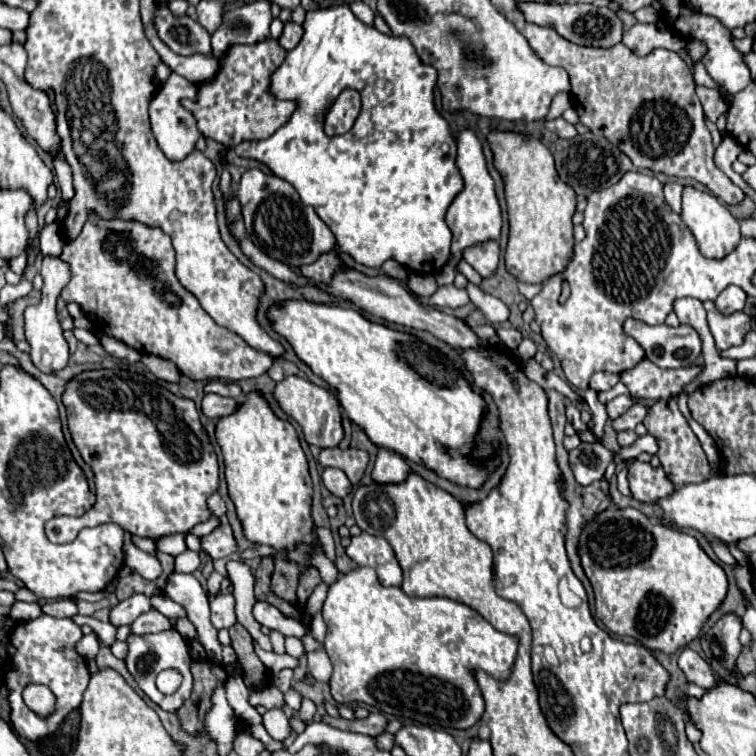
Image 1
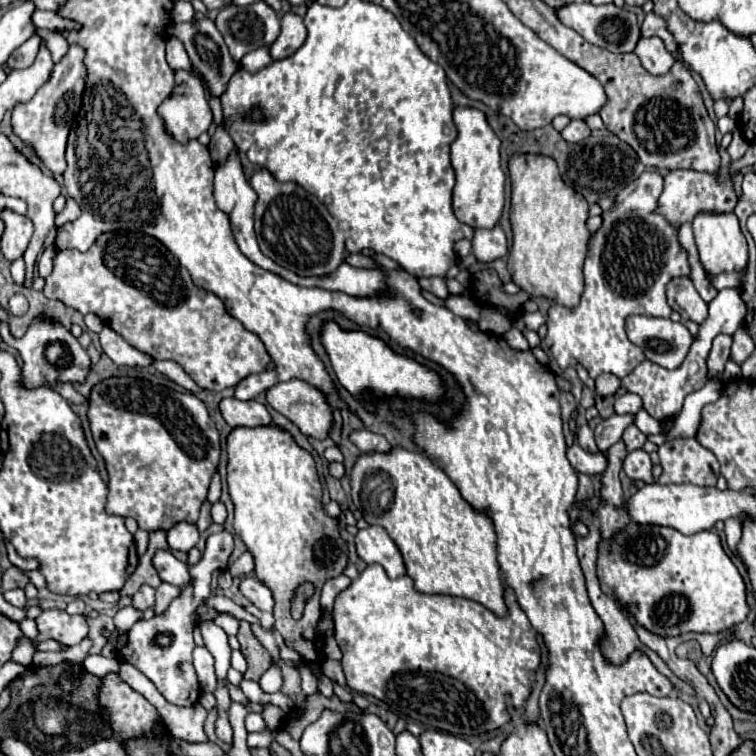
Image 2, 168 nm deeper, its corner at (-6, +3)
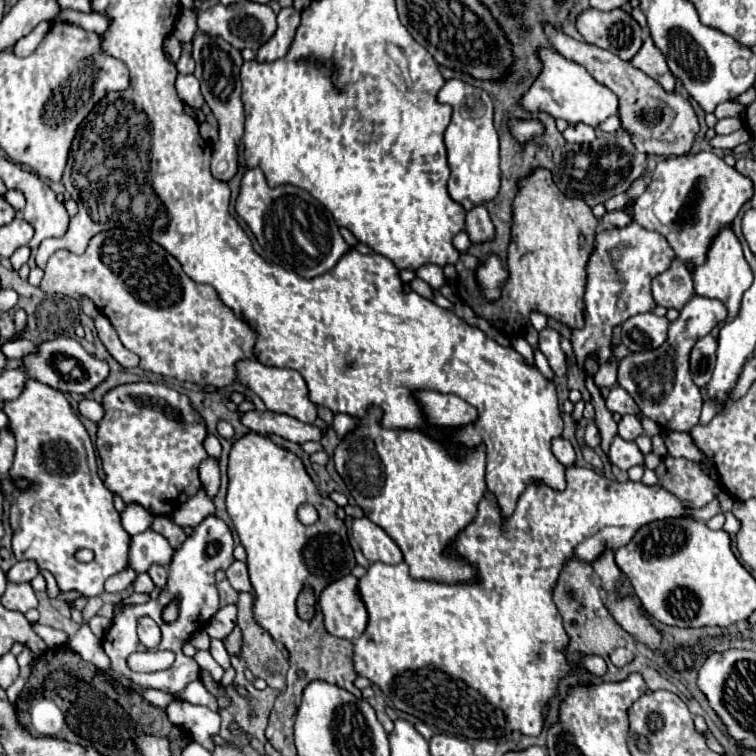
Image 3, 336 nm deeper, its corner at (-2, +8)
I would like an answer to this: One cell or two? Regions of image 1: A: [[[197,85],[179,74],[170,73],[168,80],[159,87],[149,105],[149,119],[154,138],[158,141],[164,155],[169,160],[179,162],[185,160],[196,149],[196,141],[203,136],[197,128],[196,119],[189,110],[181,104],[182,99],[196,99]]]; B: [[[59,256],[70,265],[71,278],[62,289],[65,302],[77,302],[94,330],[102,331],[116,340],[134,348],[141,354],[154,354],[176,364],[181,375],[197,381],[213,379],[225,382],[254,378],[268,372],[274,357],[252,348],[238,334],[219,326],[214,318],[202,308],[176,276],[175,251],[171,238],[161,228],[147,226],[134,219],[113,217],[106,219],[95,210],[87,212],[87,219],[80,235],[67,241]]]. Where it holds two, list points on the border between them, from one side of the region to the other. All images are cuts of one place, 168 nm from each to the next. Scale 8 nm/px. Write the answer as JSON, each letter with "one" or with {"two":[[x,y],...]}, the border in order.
{"A":"one","B":"one"}

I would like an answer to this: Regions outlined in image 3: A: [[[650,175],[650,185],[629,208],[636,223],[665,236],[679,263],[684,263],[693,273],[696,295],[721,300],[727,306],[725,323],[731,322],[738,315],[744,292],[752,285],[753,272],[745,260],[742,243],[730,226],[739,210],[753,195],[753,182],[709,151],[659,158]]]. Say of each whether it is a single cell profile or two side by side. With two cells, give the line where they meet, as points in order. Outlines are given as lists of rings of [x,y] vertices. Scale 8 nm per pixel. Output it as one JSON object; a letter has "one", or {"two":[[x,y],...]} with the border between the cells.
{"A":{"two":[[729,226],[724,226],[712,238],[704,261],[691,271]]}}

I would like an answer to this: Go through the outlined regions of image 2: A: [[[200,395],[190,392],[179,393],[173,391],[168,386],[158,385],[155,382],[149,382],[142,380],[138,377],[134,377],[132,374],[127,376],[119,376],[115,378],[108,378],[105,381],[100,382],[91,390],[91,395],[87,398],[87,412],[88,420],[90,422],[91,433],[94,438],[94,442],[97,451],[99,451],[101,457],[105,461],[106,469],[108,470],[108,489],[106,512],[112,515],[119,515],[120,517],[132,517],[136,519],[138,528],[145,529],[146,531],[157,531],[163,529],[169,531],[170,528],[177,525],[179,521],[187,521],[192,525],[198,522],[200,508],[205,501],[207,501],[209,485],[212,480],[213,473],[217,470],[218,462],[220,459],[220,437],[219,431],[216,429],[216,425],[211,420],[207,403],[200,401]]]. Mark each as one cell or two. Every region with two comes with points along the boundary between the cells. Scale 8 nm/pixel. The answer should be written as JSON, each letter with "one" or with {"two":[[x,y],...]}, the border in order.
{"A":"one"}

